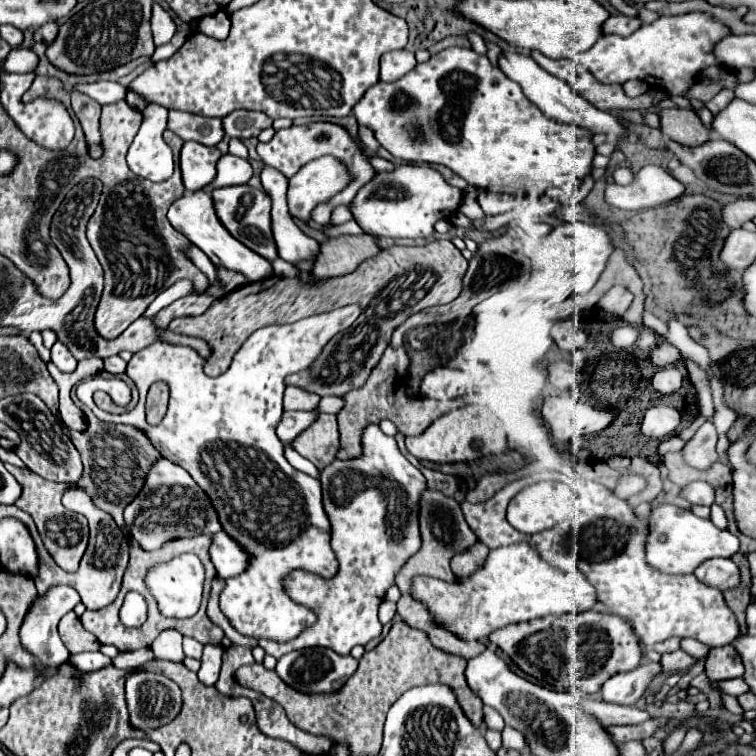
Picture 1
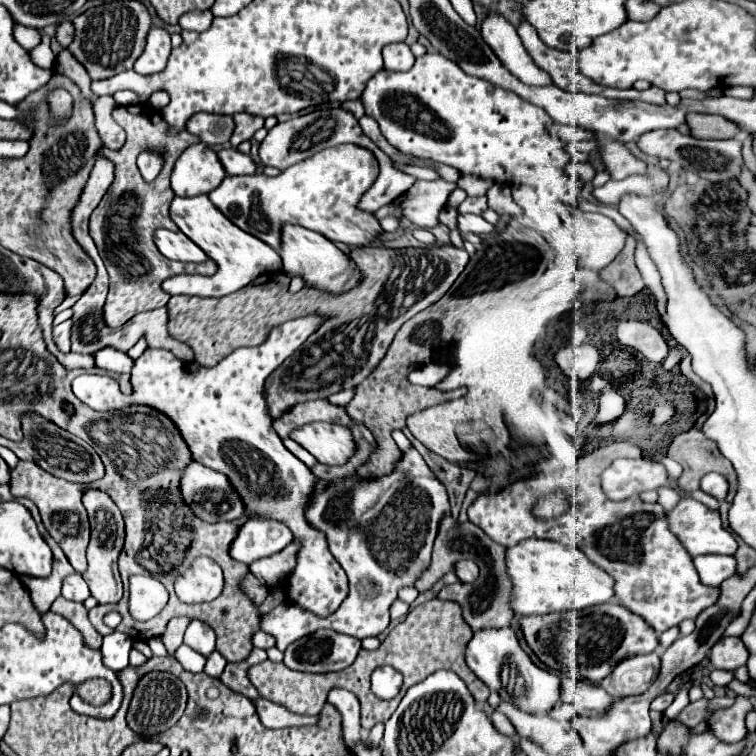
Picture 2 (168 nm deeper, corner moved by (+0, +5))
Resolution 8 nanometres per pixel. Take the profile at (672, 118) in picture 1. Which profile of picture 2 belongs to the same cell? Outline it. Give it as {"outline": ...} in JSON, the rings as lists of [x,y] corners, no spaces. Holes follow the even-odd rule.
{"outline":[[[689,114],[687,124],[691,134],[701,140],[729,140],[741,134],[741,128],[735,122],[717,114]]]}

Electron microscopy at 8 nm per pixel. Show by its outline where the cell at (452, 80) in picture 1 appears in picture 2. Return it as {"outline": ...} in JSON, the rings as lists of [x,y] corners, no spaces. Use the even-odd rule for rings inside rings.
{"outline":[[[429,52],[417,58],[415,66],[407,72],[391,72],[383,68],[369,80],[367,88],[361,94],[361,100],[367,116],[379,122],[381,134],[387,138],[387,142],[393,144],[403,154],[417,156],[423,160],[443,162],[457,168],[461,174],[477,174],[493,182],[547,188],[559,194],[559,198],[565,204],[577,208],[577,196],[581,184],[565,174],[565,168],[571,162],[571,154],[565,150],[565,142],[549,136],[547,126],[553,120],[547,116],[547,112],[539,110],[539,106],[523,102],[517,94],[491,86],[487,80],[465,74],[449,58],[437,52]]]}

